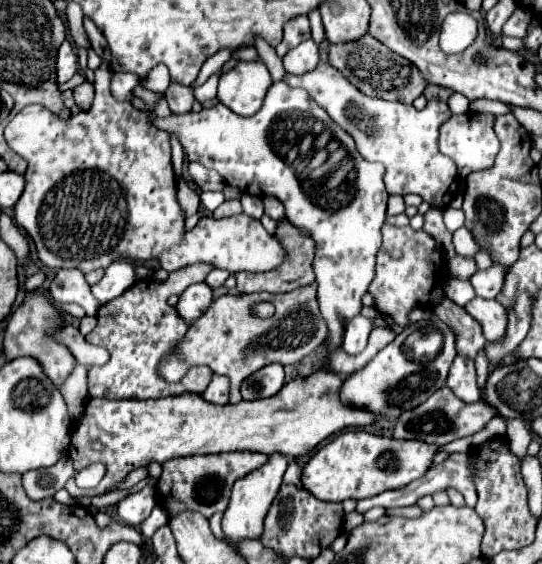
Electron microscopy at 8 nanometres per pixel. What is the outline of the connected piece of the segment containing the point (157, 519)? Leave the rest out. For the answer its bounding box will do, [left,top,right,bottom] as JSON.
[139,505,169,539]

